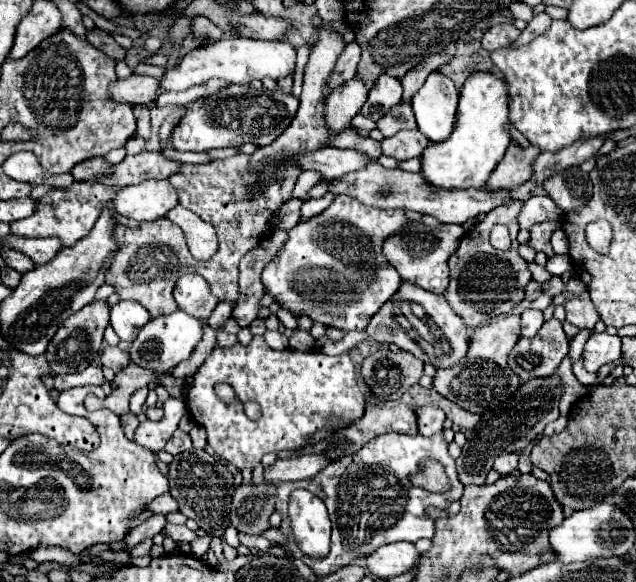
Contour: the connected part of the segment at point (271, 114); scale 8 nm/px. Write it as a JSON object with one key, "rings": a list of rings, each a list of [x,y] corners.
{"rings":[[[232,84],[216,94],[216,98],[208,98],[202,106],[192,108],[174,128],[174,148],[176,150],[188,150],[188,152],[202,152],[210,148],[230,148],[240,146],[246,142],[252,142],[256,146],[268,146],[276,136],[280,136],[292,118],[296,116],[296,110],[300,106],[300,100],[292,94],[284,94],[280,90],[268,92],[262,90],[256,94],[250,86]]]}

